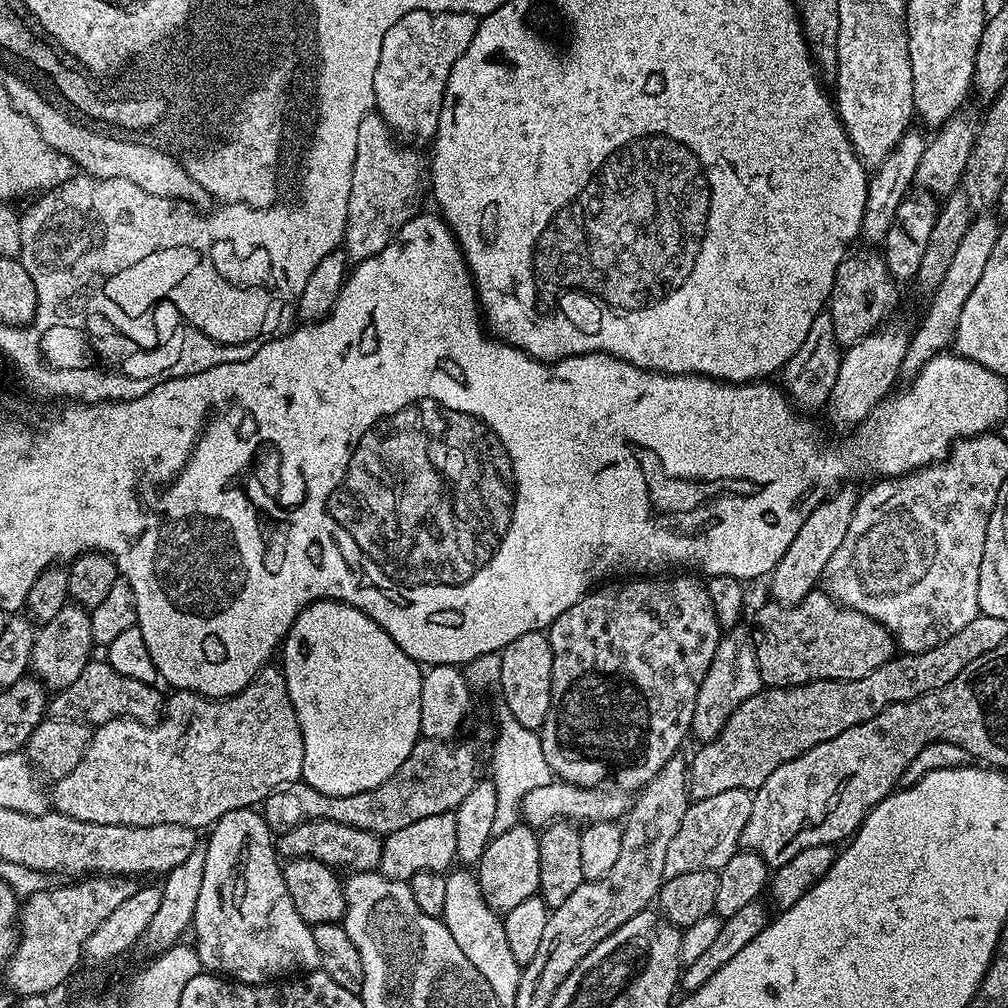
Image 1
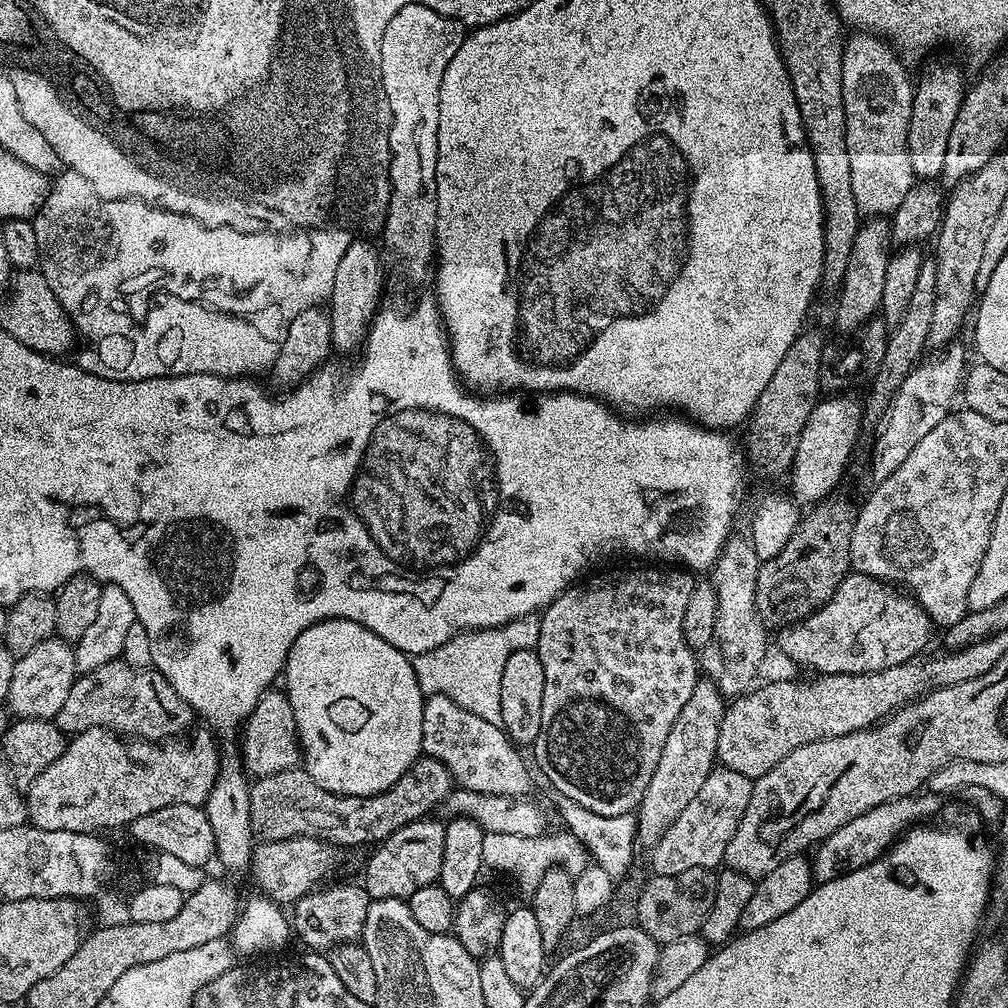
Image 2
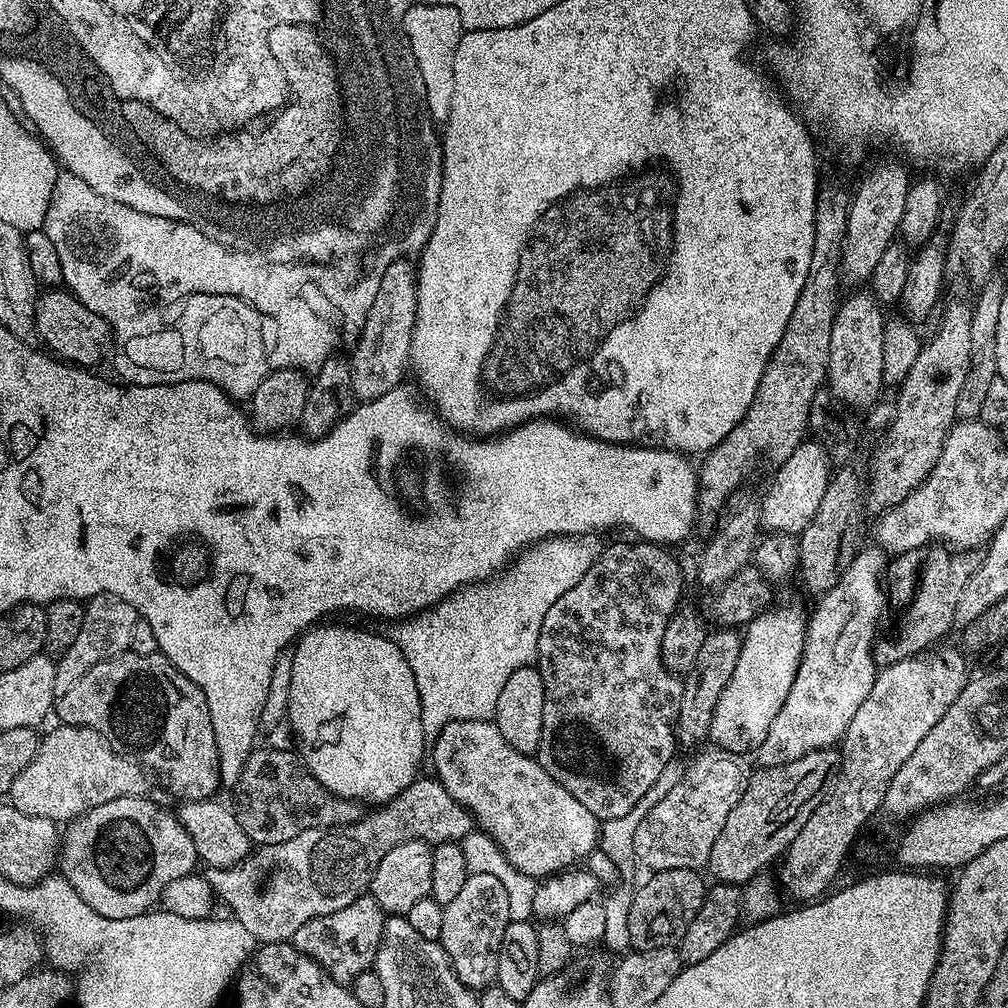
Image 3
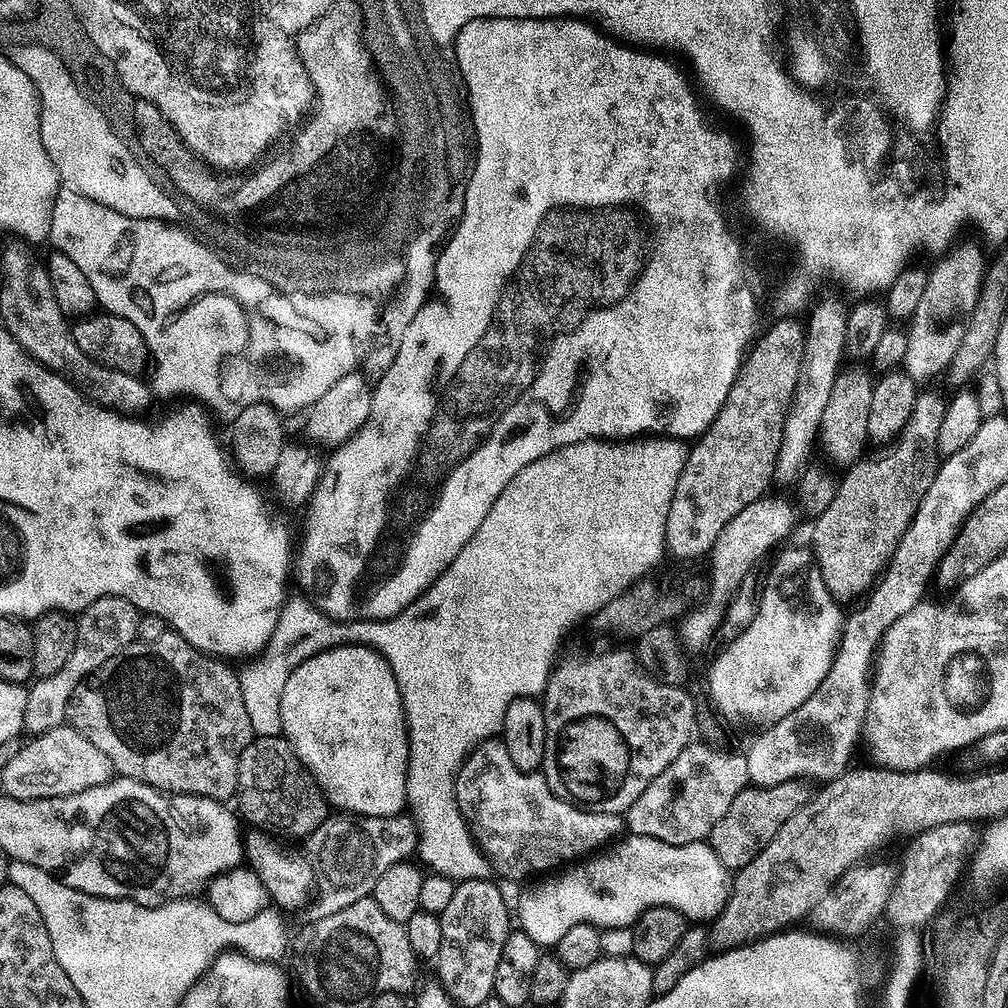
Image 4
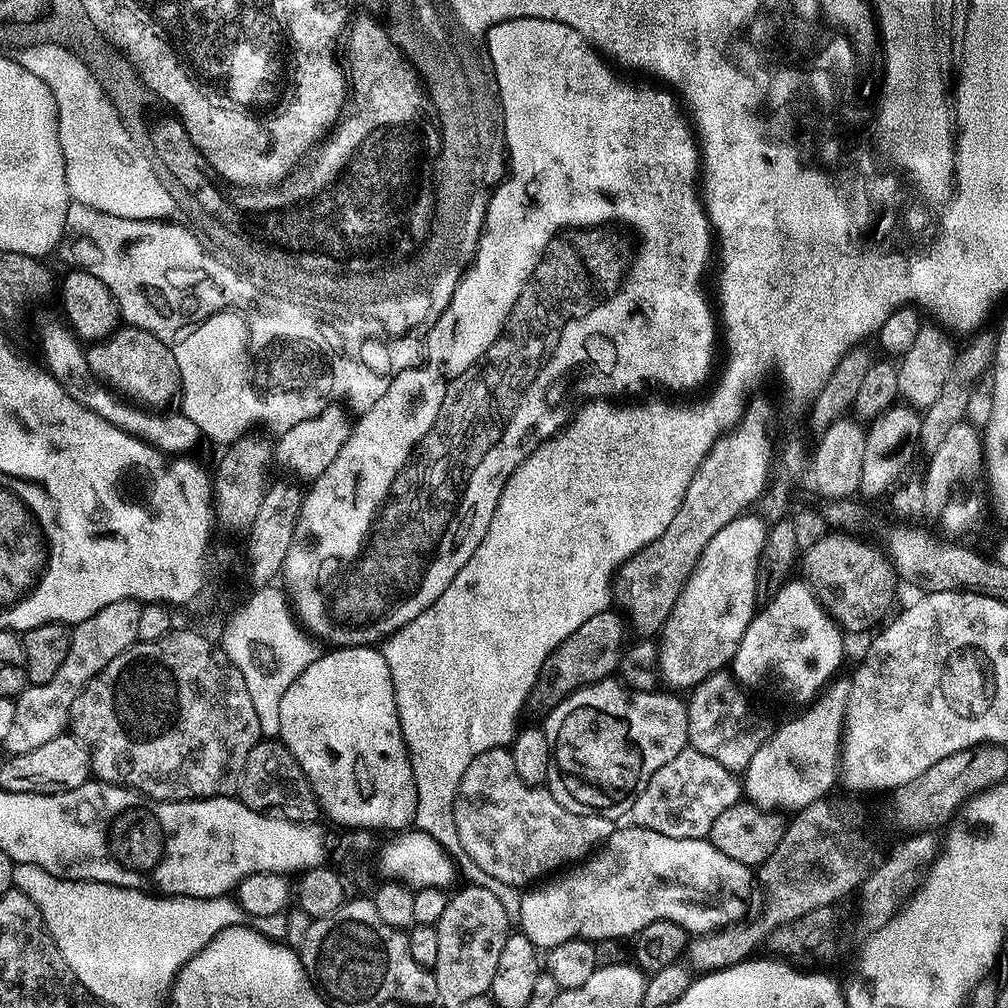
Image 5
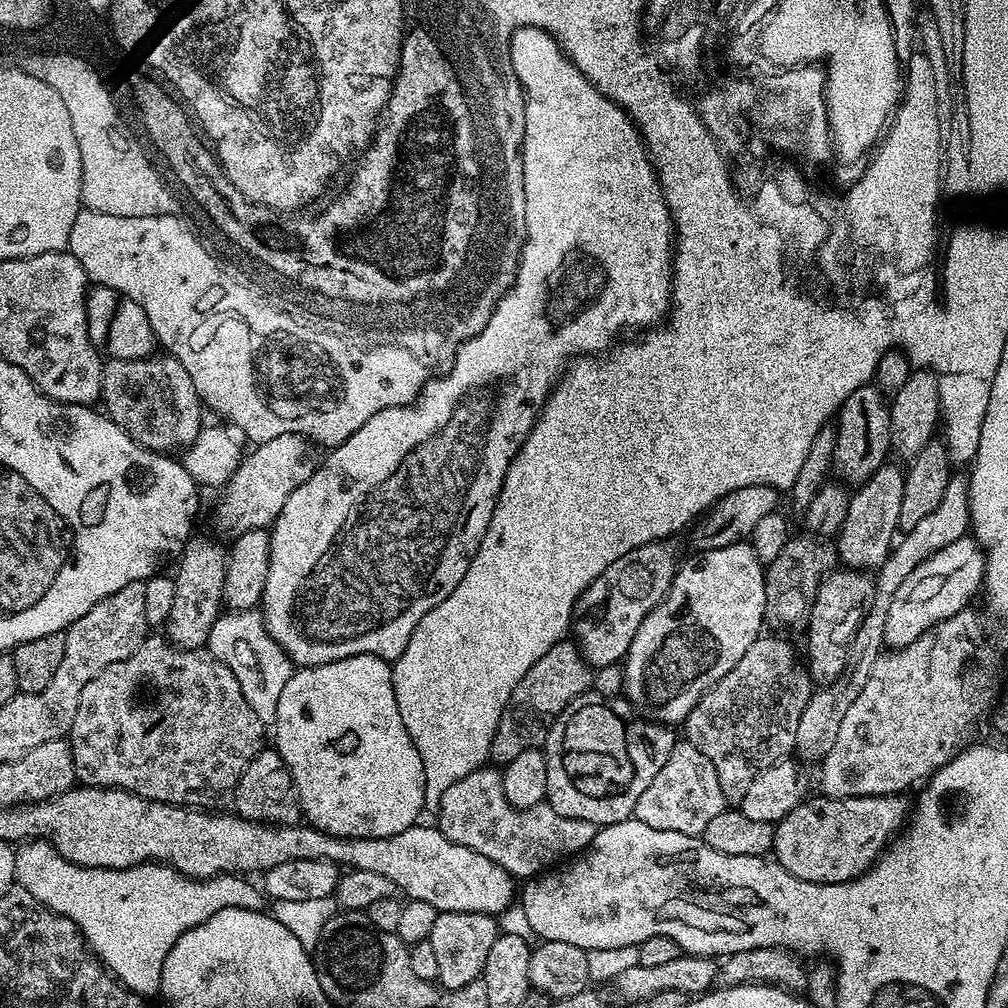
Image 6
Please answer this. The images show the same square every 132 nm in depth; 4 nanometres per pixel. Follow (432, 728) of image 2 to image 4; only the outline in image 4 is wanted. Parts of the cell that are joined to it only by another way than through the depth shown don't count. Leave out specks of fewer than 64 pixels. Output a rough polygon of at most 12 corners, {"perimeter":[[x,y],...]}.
{"perimeter":[[496,738],[456,772],[462,818],[508,882],[611,845],[619,812],[555,796]]}

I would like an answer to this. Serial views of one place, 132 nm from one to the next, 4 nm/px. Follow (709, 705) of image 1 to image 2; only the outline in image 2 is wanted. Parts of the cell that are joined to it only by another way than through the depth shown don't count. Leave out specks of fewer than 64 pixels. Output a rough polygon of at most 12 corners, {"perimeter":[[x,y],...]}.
{"perimeter":[[733,535],[710,569],[718,687],[744,695],[768,648],[761,563]]}

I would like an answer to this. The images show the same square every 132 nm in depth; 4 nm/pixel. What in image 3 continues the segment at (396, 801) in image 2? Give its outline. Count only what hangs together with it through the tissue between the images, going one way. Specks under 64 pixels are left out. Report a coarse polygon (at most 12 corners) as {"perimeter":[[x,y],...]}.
{"perimeter":[[257,747],[234,786],[253,845],[366,815],[295,751]]}

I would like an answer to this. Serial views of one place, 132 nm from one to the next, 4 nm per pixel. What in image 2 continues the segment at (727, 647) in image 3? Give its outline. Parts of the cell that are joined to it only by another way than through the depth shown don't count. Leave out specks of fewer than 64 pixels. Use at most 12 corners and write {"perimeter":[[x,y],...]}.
{"perimeter":[[697,679],[640,799],[654,846],[717,763],[726,697]]}

